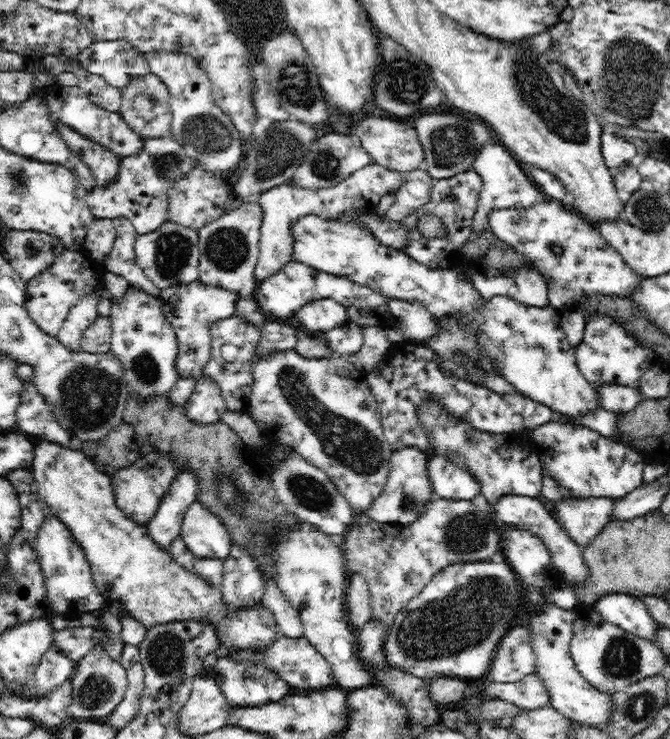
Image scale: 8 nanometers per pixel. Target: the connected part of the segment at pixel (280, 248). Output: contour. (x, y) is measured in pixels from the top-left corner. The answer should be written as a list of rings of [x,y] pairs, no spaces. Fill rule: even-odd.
[[[374,162],[364,168],[352,173],[346,180],[342,180],[330,188],[306,189],[287,183],[280,185],[266,192],[253,197],[253,200],[261,206],[263,219],[261,222],[261,237],[259,238],[259,259],[255,264],[256,282],[264,281],[270,275],[279,272],[282,267],[291,260],[292,245],[292,223],[295,223],[301,216],[316,215],[321,219],[330,221],[358,209],[362,211],[373,210],[378,204],[379,198],[387,192],[395,192],[404,182],[403,173],[388,170]]]

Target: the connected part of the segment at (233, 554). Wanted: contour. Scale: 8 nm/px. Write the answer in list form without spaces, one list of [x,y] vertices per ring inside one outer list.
[[[232,544],[230,554],[223,563],[224,576],[218,589],[224,603],[232,609],[241,609],[260,602],[266,580],[251,554],[242,545]]]

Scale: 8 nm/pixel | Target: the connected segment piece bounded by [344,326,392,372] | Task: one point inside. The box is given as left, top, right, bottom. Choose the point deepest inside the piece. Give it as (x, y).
(376, 343)

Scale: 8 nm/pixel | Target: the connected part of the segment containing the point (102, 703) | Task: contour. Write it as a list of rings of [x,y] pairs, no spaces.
[[[96,644],[86,656],[75,662],[71,674],[72,700],[69,716],[76,720],[94,720],[112,714],[116,705],[124,698],[127,686],[127,671],[117,660],[110,658],[104,644]]]

